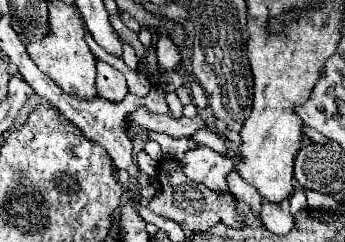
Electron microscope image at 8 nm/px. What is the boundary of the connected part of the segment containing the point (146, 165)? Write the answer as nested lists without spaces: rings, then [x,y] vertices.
[[[141,151],[139,155],[137,155],[137,167],[139,167],[139,171],[141,173],[145,173],[145,175],[149,175],[151,179],[157,175],[157,167],[153,165],[153,161],[151,161],[151,157],[145,153],[145,151]]]

